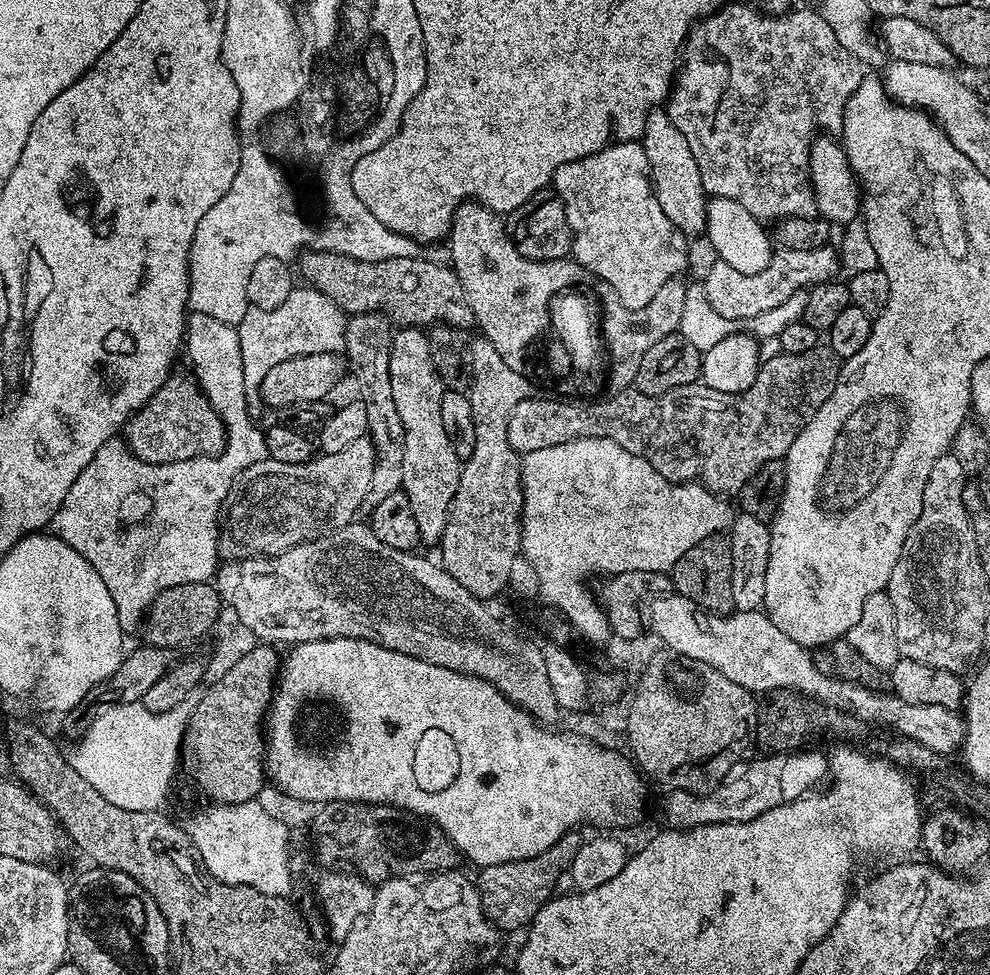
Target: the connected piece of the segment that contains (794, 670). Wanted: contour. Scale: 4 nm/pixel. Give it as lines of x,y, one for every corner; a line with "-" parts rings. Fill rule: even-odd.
665,594
654,596
646,605
646,624
652,632
665,644
669,653
685,656
698,662
706,662
706,666
714,666
730,682
738,682
748,692
753,694
763,694
770,690
794,690
806,694
810,698
822,701
823,704
829,704
832,708
840,708
844,712
849,712
851,716
857,716
865,725
868,724
889,724
893,733
908,736
914,742
922,742
930,750
941,754
949,754
961,747
964,742
966,731
966,721
957,709
947,708
946,706
926,706
925,704
907,704
888,690
879,690
867,688
866,686
855,684
852,681
840,680
838,677
816,668
812,661
813,653
802,647
790,634
782,634
778,626
763,611
738,612
731,611
727,614
717,614
708,612
699,603
695,604
684,594

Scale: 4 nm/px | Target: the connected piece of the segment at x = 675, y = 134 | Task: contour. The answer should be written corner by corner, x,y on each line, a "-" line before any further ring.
653,110
648,113
642,143
646,150
648,167
652,178
652,189
662,206
662,214
674,222
679,232
689,238
703,233
708,217
708,201
702,178
698,174
698,162
694,162
694,153
690,151
690,142
686,142
682,130
670,122
667,111

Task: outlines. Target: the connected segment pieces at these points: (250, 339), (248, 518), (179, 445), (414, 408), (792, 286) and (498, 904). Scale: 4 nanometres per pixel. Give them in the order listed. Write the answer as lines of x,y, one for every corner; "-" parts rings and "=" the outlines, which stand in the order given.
293,287
289,297
277,310
259,310
258,307
250,306
242,322
237,325
244,382
248,387
258,388
270,370
289,358
318,353
338,354
343,351
347,313
315,288
303,287
=
368,436
358,438
358,442
346,446
346,450
338,454
316,454
301,464
269,459
251,464
233,483
231,492
223,502
218,521
219,555
228,562
249,560
252,556
277,556
307,540
317,540
325,532
337,532
357,519
356,511
372,492
375,470
376,448
=
169,375
156,393
133,414
122,429
128,449
144,462
169,464
199,456
218,456
228,442
224,420
212,408
204,389
191,375
=
404,326
400,333
390,340
389,370
391,389
394,394
395,409
401,415
402,427
405,431
405,449
402,455
400,488
410,498
410,506
414,510
414,519
418,522
420,544
439,545
448,525
448,515
452,509
452,499
458,490
462,458
454,450
446,430
442,427
442,398
446,391
444,379
434,366
434,358
430,350
428,332
420,326
=
825,246
818,250
782,248
773,251
770,264
758,274
740,274
731,266
714,262
702,277
702,283
710,306
714,306
714,310
718,310
722,318
733,322
747,322
758,314
766,314
766,310
774,310
774,306
786,302
790,294
803,292
814,284
824,284
839,272
840,254
835,247
=
579,831
567,832
550,850
542,850
534,858
526,858
518,862
502,862
498,866
486,866
479,869
474,883
480,892
482,910
488,915
490,923
496,925
501,933
516,932
527,929
532,919
542,910
542,906
557,895
556,887
560,879
565,879
566,873
574,862
574,854
578,854
582,843

